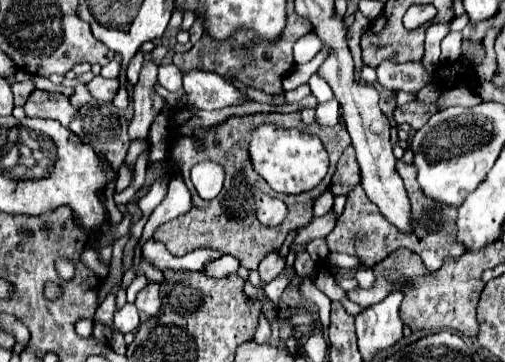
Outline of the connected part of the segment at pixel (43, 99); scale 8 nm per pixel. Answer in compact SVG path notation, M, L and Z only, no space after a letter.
M34 90L24 104L26 116L52 118L52 120L58 120L62 126L70 124L76 110L78 108L74 108L68 102L68 96L56 94L56 92L46 92L46 90Z

